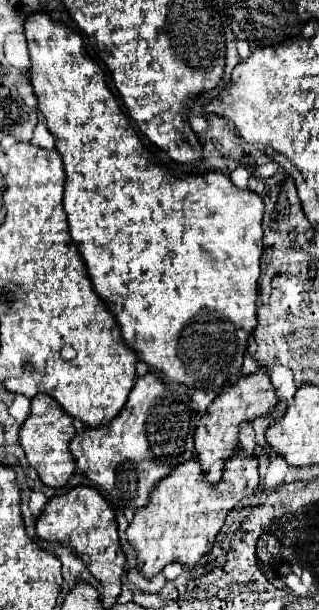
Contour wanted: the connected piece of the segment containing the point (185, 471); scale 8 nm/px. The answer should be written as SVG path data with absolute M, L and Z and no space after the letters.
M240 448L226 460L224 474L218 484L210 484L196 458L176 466L164 480L150 492L148 504L134 514L126 534L138 552L138 570L144 576L158 574L166 564L196 564L206 556L216 540L224 518L244 498L254 494L258 486L258 458Z

